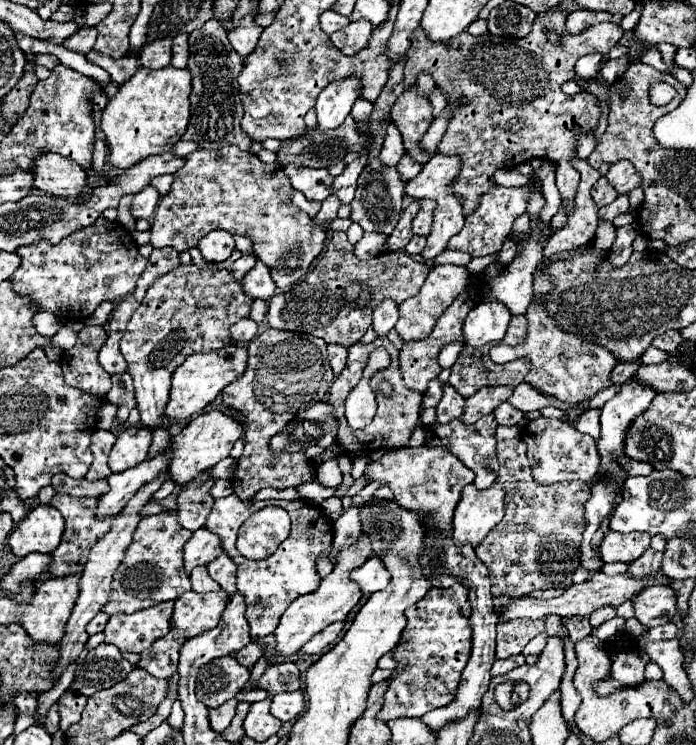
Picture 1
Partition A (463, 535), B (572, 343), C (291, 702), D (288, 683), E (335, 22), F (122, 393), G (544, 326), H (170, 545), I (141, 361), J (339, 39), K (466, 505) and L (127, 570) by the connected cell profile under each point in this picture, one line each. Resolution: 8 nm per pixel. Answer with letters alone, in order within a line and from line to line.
A K
B G
C
D
E
F
H L
I
J

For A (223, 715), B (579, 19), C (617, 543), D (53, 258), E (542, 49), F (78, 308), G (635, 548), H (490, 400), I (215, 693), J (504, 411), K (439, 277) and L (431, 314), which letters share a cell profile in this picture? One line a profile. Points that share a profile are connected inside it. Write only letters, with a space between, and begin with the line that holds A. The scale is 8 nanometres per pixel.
A
B
C G
D F
E
H
I
J
K L

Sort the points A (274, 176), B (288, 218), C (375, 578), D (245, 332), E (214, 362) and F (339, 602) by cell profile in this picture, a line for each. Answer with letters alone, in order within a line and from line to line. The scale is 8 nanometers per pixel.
A B
C
D
E
F

